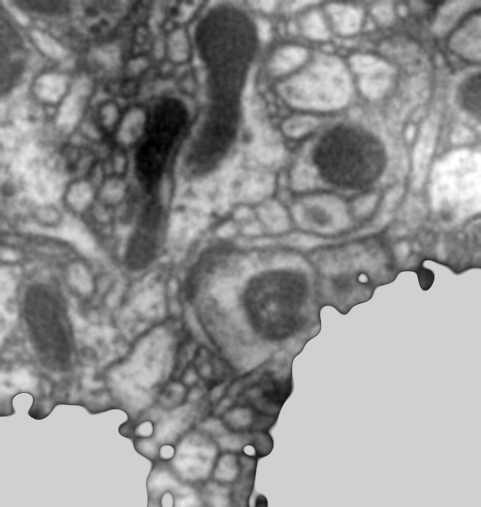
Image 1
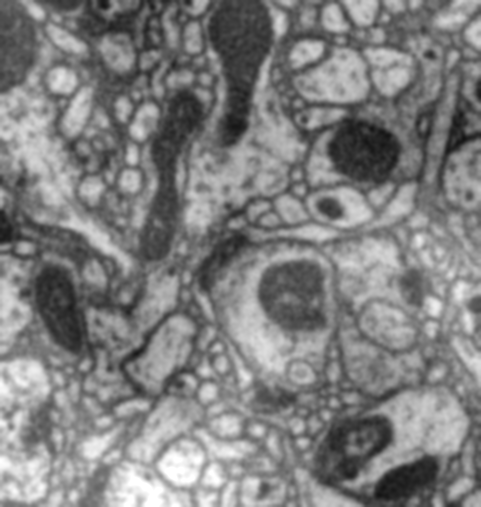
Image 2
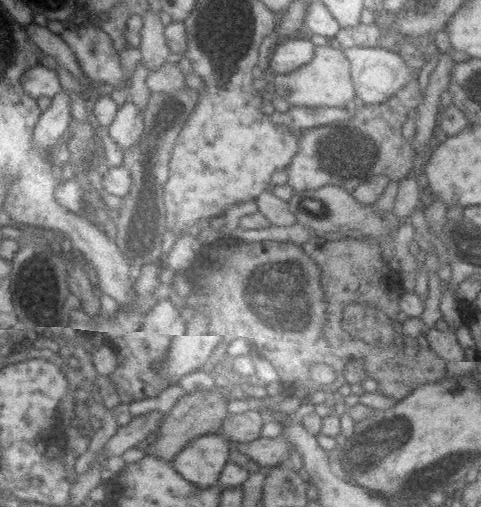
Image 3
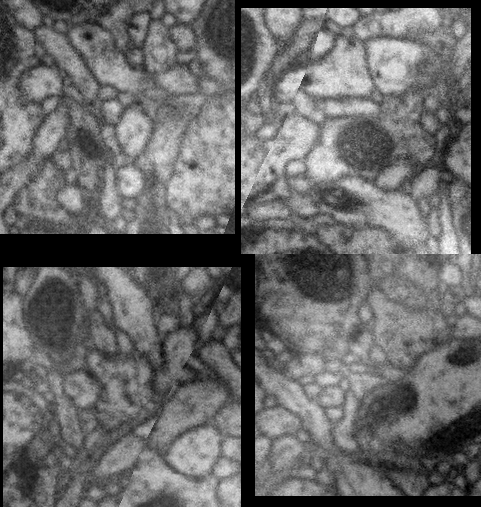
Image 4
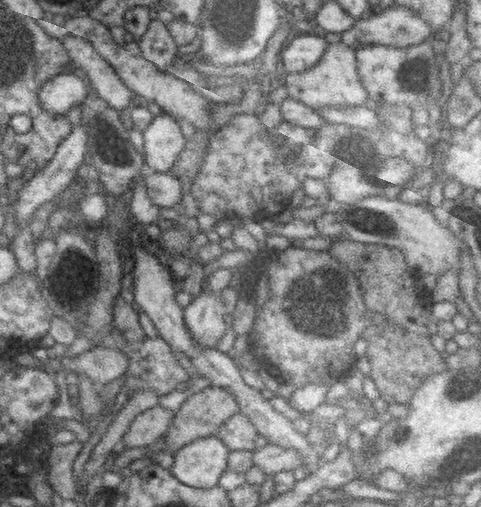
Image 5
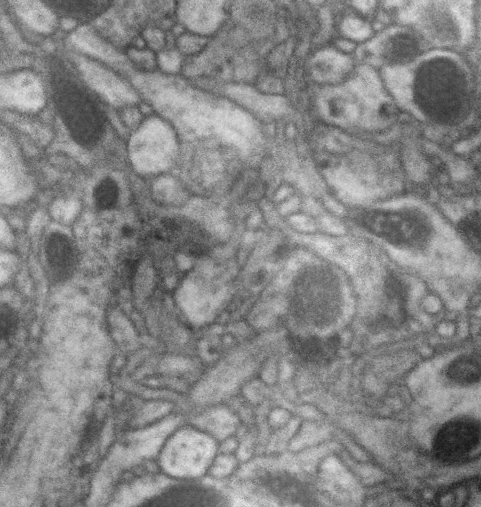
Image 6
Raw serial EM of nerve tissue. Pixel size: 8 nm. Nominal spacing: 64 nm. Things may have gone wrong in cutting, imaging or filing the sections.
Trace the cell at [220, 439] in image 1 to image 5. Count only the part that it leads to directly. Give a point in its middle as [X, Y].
[271, 460]

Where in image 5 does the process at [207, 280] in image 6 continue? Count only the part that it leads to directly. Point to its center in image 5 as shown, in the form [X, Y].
[205, 318]

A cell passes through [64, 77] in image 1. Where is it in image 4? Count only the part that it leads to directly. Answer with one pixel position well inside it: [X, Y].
[38, 84]

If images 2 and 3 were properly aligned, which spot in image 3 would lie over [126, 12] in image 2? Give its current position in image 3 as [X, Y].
[107, 12]

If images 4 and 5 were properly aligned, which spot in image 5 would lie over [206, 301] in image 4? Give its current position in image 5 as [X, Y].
[226, 276]

